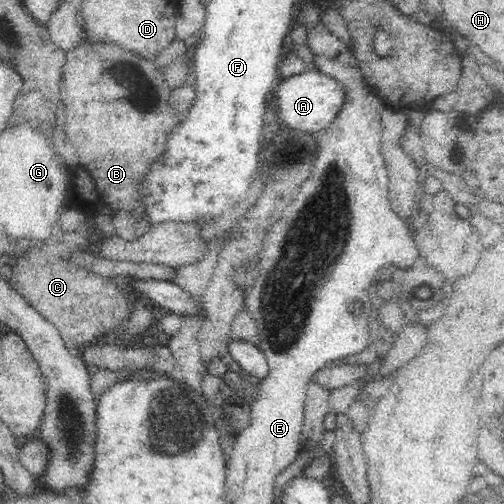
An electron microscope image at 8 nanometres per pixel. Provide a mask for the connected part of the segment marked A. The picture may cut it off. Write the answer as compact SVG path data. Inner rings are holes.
M304 72L288 79L281 79L276 86L276 106L282 126L308 134L320 134L331 126L343 103L342 85L318 72Z

